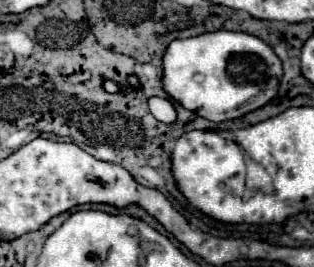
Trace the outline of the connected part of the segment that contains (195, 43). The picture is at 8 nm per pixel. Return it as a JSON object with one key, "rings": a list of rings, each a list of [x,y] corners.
{"rings":[[[217,30],[217,32],[199,34],[193,38],[173,40],[163,54],[163,78],[161,78],[161,82],[163,82],[163,90],[175,102],[179,102],[183,108],[197,112],[197,116],[205,116],[211,122],[223,122],[223,120],[241,118],[247,112],[253,112],[268,104],[269,100],[277,94],[281,74],[283,74],[281,60],[277,58],[277,54],[273,52],[273,48],[269,44],[265,44],[263,40],[259,40],[253,34]]]}

